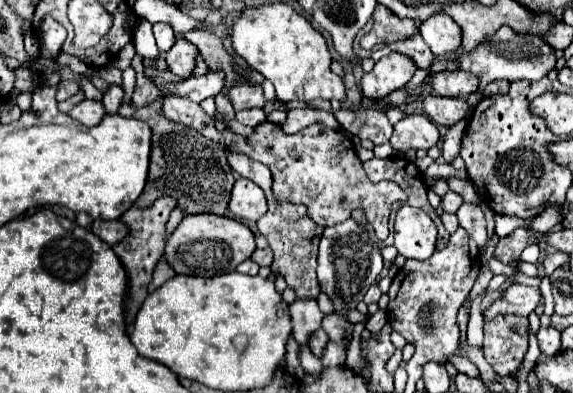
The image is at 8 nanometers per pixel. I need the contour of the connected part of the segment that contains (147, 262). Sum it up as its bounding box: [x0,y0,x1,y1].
[113,198,177,326]

